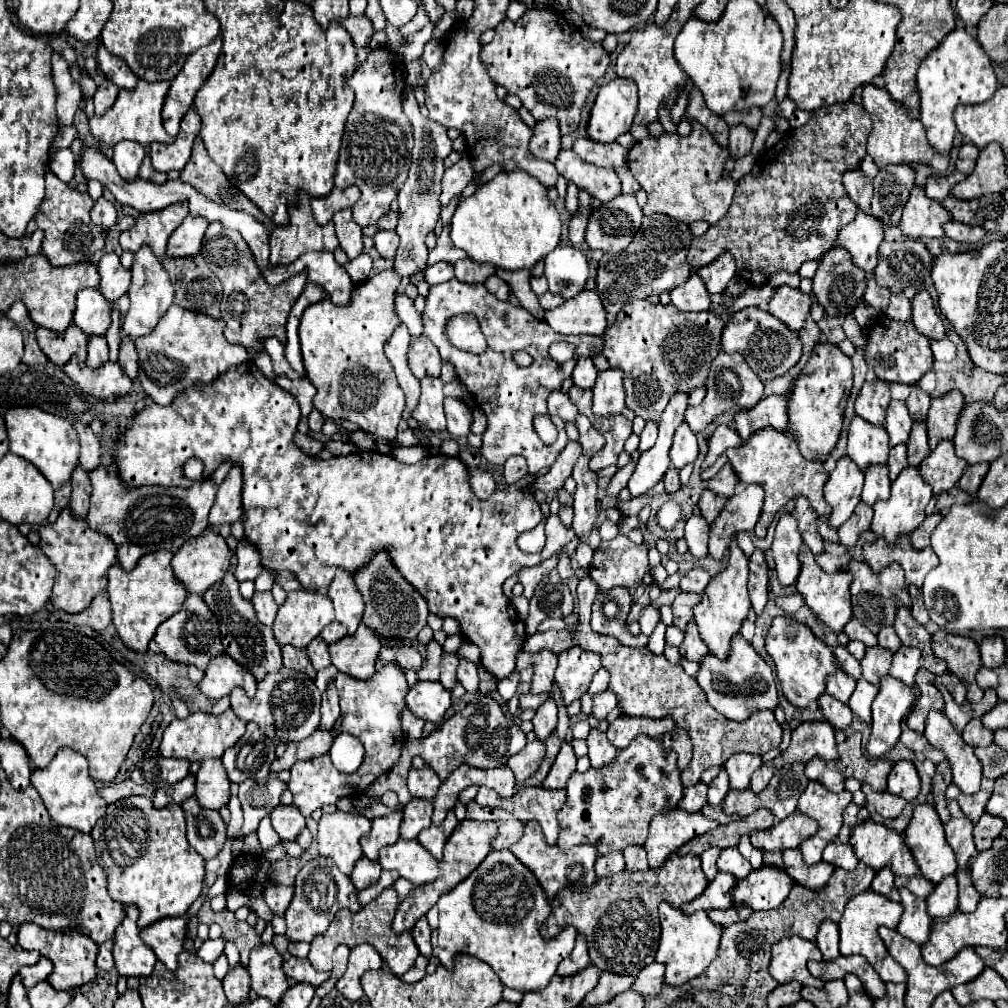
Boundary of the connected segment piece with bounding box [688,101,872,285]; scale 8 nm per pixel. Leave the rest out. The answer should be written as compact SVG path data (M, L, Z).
M834 103L816 109L806 125L784 135L776 147L766 149L752 171L738 181L730 211L702 237L692 239L688 263L694 271L714 261L722 251L730 251L736 259L736 275L762 285L780 269L798 271L804 261L820 259L834 247L840 229L858 211L844 191L842 173L860 165L870 127L872 119L862 105Z

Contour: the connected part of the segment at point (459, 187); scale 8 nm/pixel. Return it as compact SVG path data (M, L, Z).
M464 151L462 157L460 157L460 161L456 165L452 165L450 169L446 169L446 173L444 173L442 193L440 193L442 207L446 207L454 195L462 193L472 177L474 177L474 167L470 163L470 157Z

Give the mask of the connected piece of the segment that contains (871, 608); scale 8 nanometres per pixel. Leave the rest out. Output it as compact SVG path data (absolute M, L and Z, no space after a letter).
M850 561L848 569L852 573L852 583L850 583L852 613L872 633L878 633L880 627L886 627L886 625L894 623L894 611L896 611L898 603L910 607L910 597L908 597L908 589L906 589L904 571L902 571L902 567L898 567L898 563L890 563L888 567L884 567L876 575L864 561Z

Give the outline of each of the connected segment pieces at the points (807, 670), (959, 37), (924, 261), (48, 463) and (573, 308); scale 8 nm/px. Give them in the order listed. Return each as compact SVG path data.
M776 617L772 621L766 637L766 651L774 661L784 697L796 707L806 707L816 701L826 691L826 677L836 669L832 649L818 639L808 625L798 623L792 617Z
M956 27L948 33L940 47L924 59L918 69L916 81L920 93L920 121L924 123L930 145L934 145L940 153L948 153L952 149L954 109L958 105L988 101L998 89L990 57L984 53L980 41L966 31L966 27Z
M920 239L882 241L874 277L880 287L922 289L930 277L932 263L934 257Z
M10 407L2 417L6 421L10 451L36 465L54 489L62 487L78 463L78 437L72 423L64 417L40 411L38 407Z
M584 291L578 299L546 311L544 321L554 331L566 335L602 335L608 327L606 311L596 291Z

